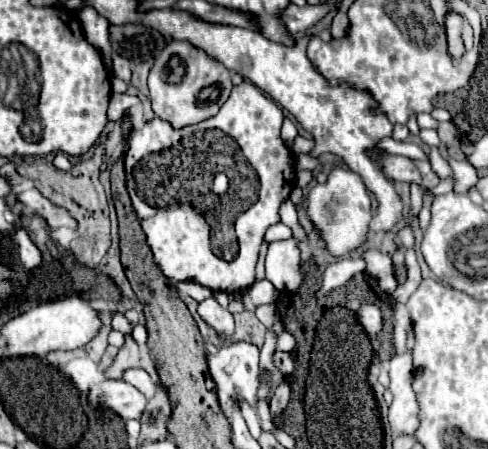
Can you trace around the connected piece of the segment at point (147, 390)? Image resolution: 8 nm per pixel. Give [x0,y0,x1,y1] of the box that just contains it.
[122,369,158,399]

